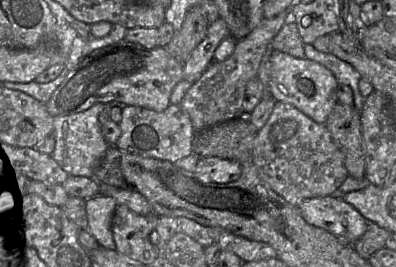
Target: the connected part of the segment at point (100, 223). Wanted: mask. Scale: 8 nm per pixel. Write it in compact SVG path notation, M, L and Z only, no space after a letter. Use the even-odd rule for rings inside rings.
M97 195L86 201L86 213L90 232L100 247L115 250L112 219L117 203L110 196Z

